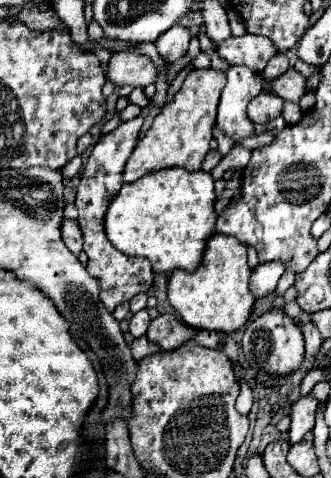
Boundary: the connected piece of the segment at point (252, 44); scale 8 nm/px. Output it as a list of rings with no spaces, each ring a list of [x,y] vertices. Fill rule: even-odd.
[[[244,34],[240,38],[232,36],[218,46],[218,56],[222,60],[228,64],[248,66],[254,72],[262,72],[274,54],[276,48],[272,48],[272,42],[268,42],[268,38],[252,34]]]

